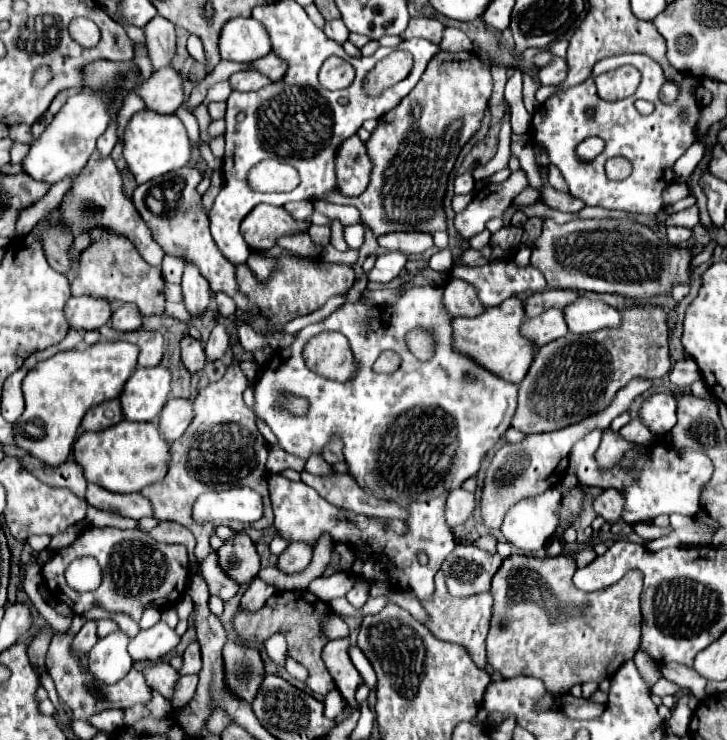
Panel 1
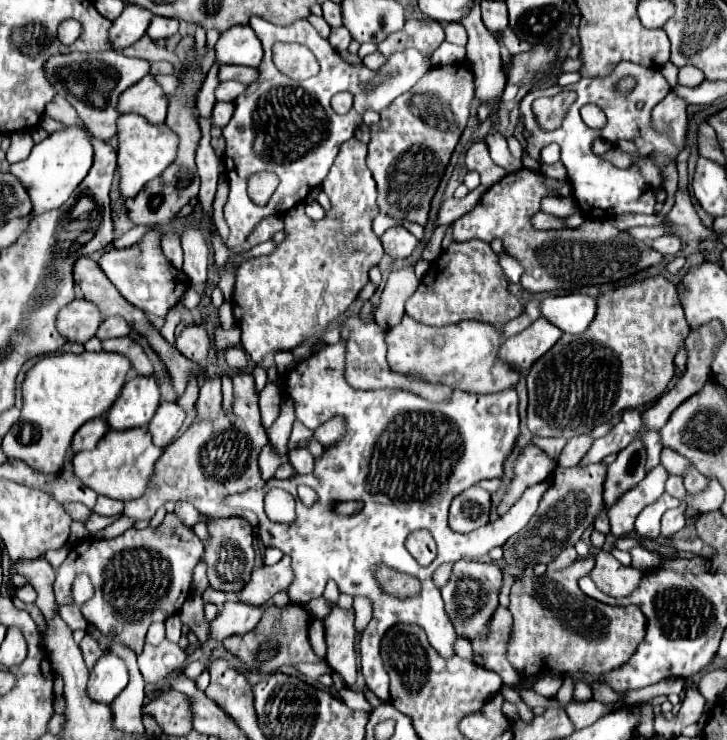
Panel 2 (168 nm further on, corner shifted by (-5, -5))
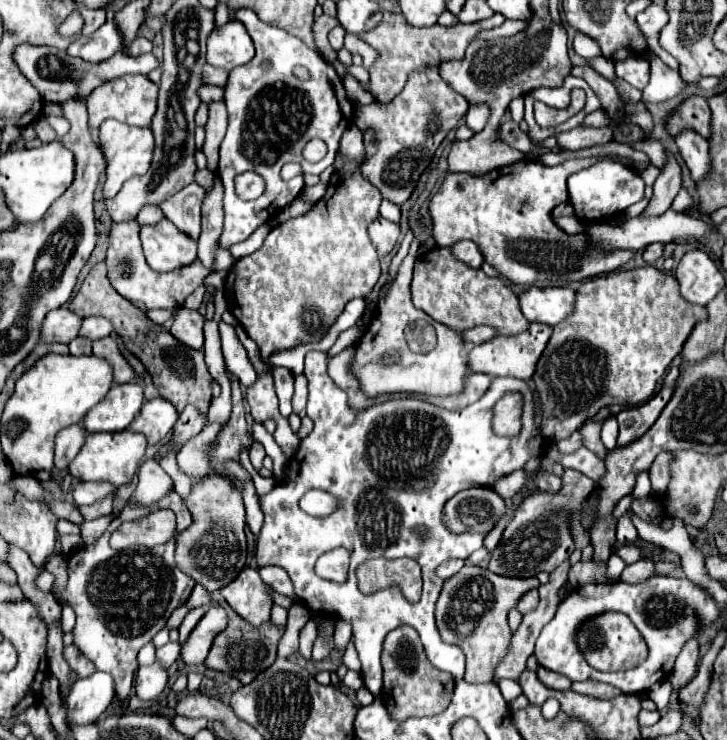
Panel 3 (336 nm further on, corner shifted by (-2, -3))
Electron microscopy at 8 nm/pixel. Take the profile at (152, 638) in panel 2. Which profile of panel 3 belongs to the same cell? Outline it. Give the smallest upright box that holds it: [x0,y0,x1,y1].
[138,642,156,666]

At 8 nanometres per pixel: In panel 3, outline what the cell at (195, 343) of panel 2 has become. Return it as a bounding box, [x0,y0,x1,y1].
[170,308,204,350]

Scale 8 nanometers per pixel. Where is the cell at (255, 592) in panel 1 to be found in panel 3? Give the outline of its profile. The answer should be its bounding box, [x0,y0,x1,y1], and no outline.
[182,604,228,664]

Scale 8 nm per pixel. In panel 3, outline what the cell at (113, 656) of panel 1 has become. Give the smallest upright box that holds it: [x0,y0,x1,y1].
[66,672,114,724]

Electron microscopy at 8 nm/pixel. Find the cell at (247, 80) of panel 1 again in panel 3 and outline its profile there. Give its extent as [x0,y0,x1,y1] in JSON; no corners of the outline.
[200,84,224,102]

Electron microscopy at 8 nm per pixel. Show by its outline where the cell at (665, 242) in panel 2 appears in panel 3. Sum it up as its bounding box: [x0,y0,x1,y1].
[644,242,664,264]

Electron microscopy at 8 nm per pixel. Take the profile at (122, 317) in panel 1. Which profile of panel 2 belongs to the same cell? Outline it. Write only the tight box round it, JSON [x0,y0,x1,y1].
[95,316,131,340]

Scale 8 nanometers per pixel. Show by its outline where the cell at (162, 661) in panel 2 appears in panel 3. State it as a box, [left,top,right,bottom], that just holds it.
[134,660,168,700]

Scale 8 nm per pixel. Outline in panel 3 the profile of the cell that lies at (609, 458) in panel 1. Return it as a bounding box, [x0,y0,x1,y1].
[488,470,594,576]

